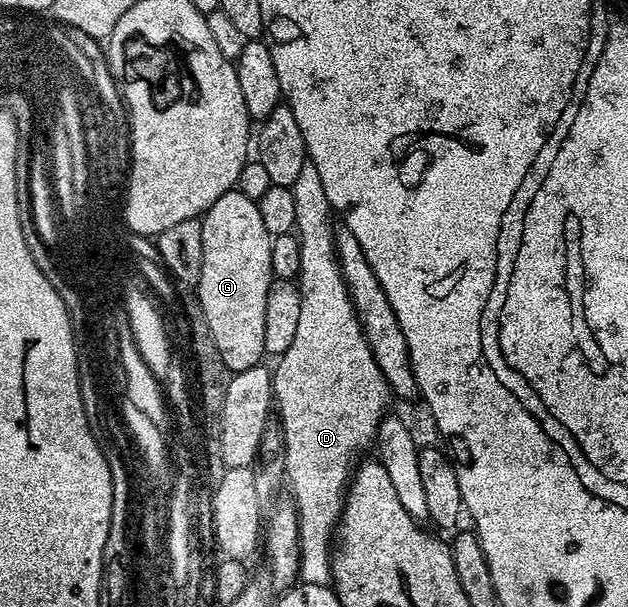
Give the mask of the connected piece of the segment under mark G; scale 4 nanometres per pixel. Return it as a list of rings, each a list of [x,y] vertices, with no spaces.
[[[237,190],[221,194],[217,202],[203,213],[203,249],[205,258],[201,262],[201,278],[197,285],[199,294],[198,311],[202,312],[209,326],[209,334],[221,354],[221,361],[232,372],[244,372],[256,367],[265,353],[265,298],[269,294],[271,275],[272,236],[261,222],[261,210],[256,201],[245,198]]]

